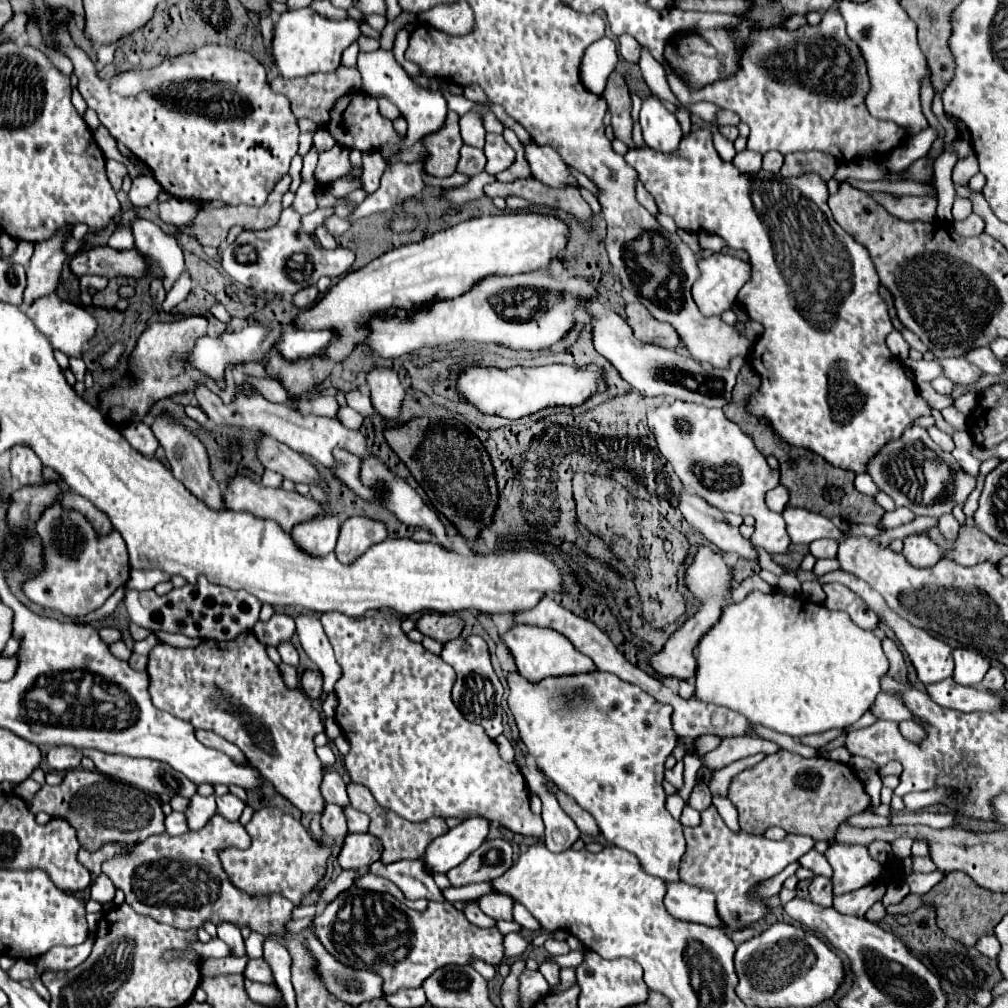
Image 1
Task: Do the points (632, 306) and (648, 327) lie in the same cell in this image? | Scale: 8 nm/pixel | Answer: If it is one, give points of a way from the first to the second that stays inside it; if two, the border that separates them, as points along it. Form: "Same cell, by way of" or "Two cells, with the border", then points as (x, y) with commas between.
Same cell, by way of (640, 317)

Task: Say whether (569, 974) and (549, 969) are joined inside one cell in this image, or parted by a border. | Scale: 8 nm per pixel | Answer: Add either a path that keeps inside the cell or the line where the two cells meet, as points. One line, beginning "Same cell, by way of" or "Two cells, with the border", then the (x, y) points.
Two cells, with the border (551, 991), (560, 983), (559, 973), (561, 972), (562, 968)

